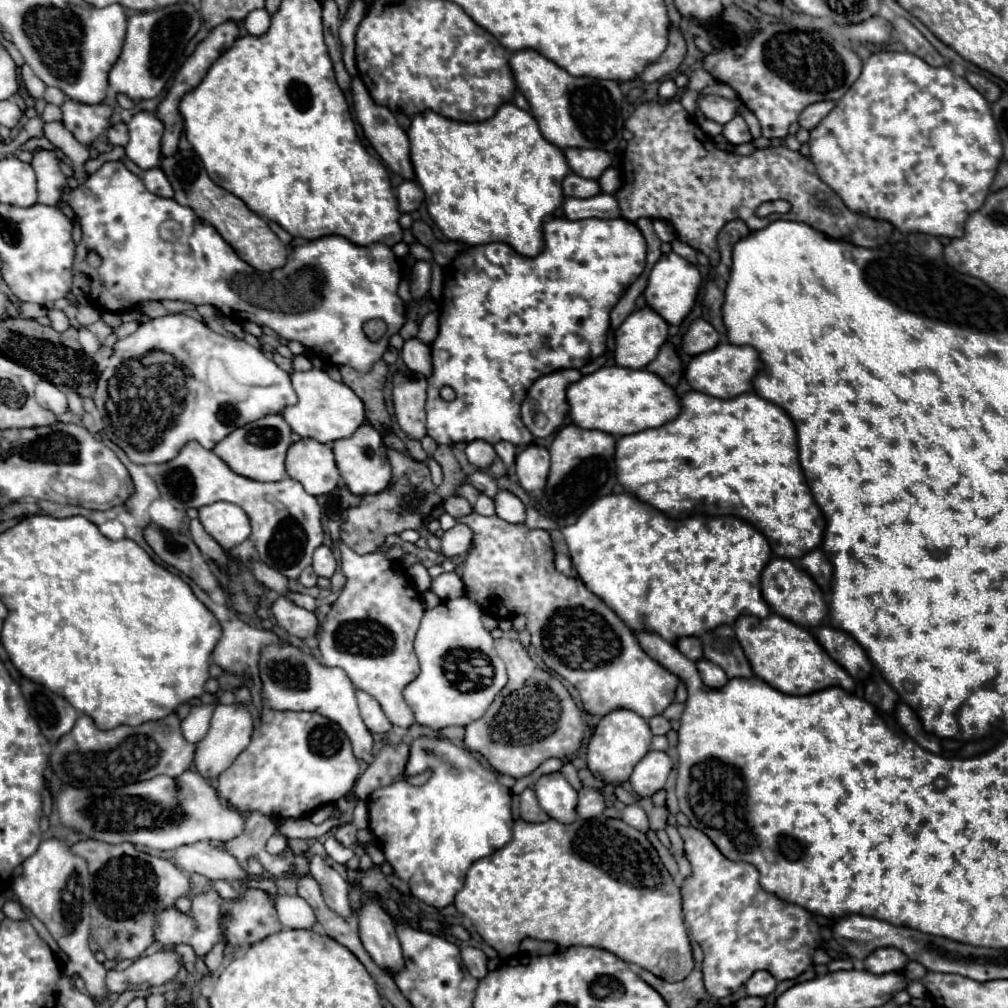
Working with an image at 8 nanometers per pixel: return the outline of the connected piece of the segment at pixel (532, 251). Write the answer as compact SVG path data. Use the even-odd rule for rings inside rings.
M507 102L483 122L457 122L425 110L411 118L407 136L427 210L449 240L471 246L507 242L523 256L539 254L543 218L561 206L561 182L569 166L563 150L541 136L529 112Z

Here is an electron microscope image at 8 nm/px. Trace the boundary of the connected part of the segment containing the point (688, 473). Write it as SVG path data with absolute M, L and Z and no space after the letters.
M691 390L683 394L679 402L681 412L675 420L659 428L617 438L617 482L625 488L625 492L673 520L689 518L689 514L681 512L699 512L699 516L733 514L743 518L767 538L773 554L779 558L799 560L803 554L817 548L823 538L825 522L819 506L815 506L815 500L811 498L809 486L803 484L805 476L799 466L797 432L785 410L759 398L755 392L721 400Z

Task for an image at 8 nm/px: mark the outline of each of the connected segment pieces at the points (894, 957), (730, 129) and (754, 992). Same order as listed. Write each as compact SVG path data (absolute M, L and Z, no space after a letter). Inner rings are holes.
M879 948L865 960L865 968L873 974L885 974L885 972L903 970L907 966L907 962L909 962L909 958L901 950Z
M735 116L731 122L723 124L723 136L731 142L731 144L745 144L751 142L753 136L749 134L749 128L745 124L745 120L741 116Z
M755 972L749 978L749 982L745 984L749 996L761 996L761 998L771 994L775 990L775 986L777 986L777 980L771 974L767 974L767 972Z

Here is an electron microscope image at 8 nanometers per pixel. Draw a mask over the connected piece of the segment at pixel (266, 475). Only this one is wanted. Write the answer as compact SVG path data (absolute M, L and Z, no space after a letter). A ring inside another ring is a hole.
M267 414L255 422L249 422L237 430L233 430L227 438L223 438L213 452L237 474L251 478L251 480L261 480L261 482L275 482L283 480L287 476L285 472L285 454L287 448L291 446L291 428L279 414Z

